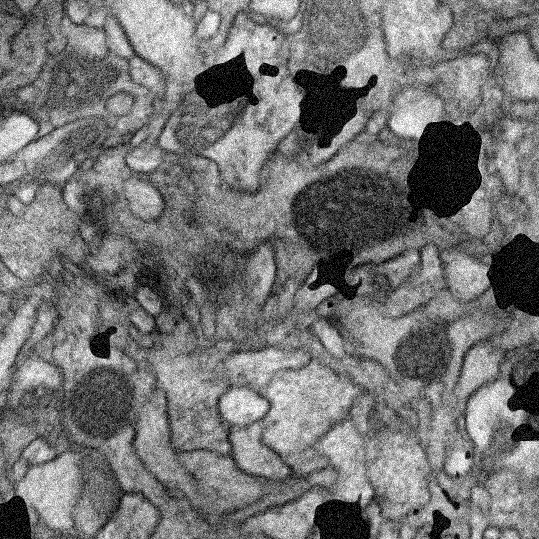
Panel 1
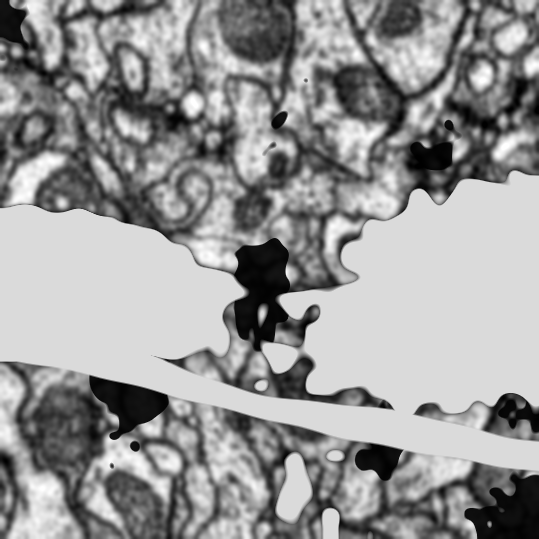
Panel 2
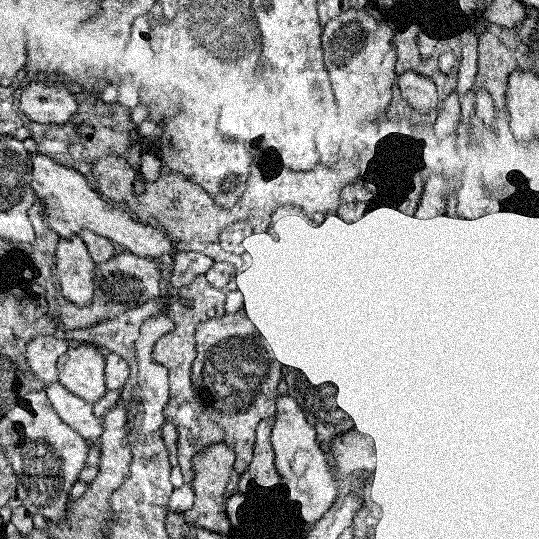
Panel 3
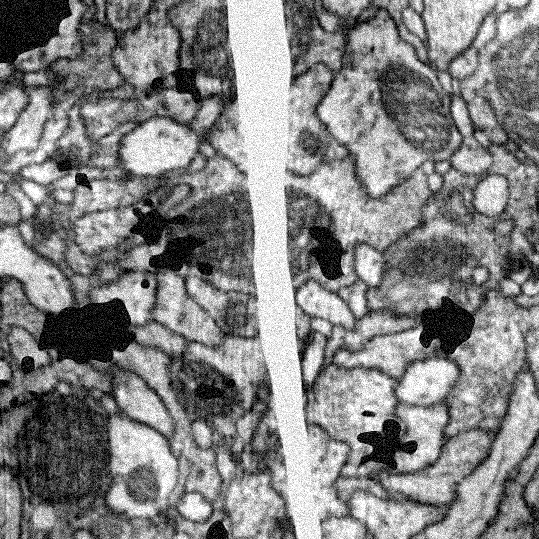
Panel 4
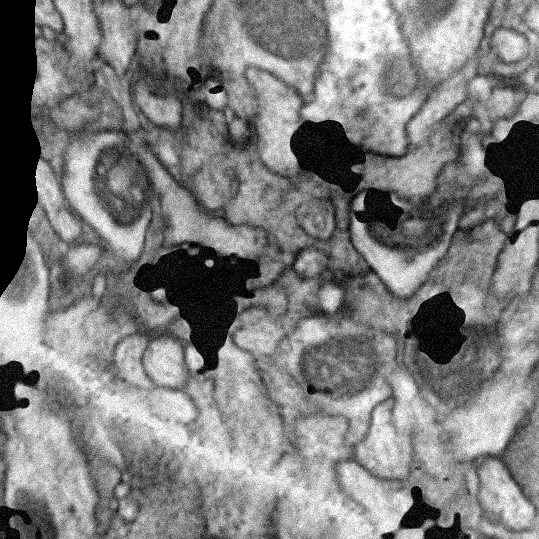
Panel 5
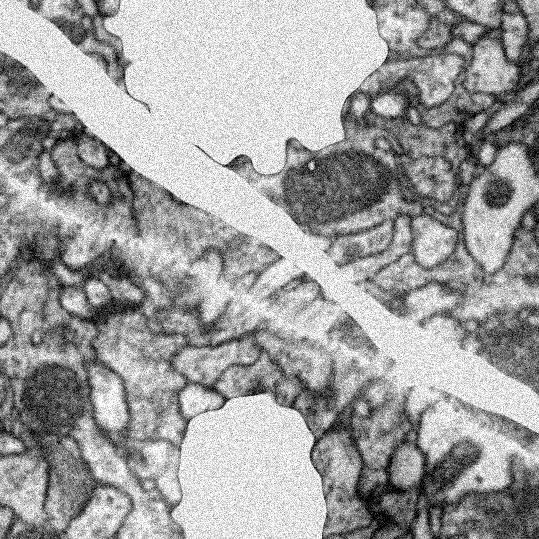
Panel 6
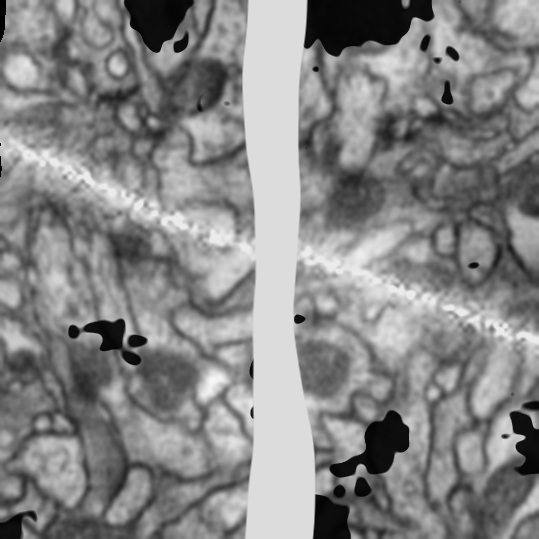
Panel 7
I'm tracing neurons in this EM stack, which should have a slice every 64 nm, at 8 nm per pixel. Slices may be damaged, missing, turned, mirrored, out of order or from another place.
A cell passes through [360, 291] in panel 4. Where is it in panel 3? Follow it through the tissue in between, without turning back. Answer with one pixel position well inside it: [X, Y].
[219, 275]

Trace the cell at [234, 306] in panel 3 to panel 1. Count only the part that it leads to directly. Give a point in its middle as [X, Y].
[331, 338]

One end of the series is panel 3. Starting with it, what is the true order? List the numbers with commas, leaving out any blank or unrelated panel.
3, 5, 2, 7, 6, 1, 4

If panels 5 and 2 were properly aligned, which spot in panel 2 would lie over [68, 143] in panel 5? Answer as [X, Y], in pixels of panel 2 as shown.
[14, 172]

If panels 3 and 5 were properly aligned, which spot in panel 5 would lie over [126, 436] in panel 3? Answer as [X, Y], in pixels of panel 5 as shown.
[224, 412]

